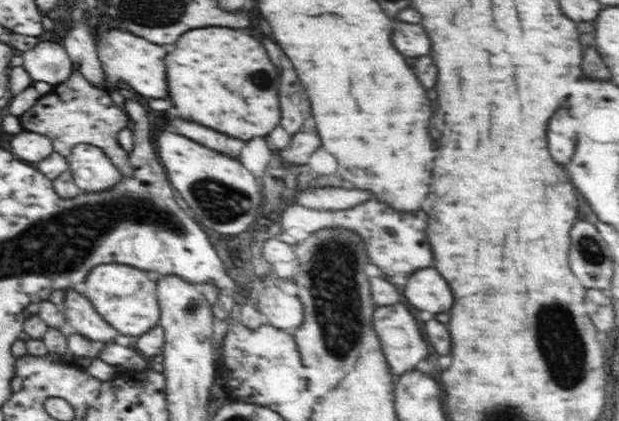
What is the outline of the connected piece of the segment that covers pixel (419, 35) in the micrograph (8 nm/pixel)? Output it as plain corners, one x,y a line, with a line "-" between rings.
396,21
392,31
392,43
406,57
420,57
430,53
430,39
420,25

